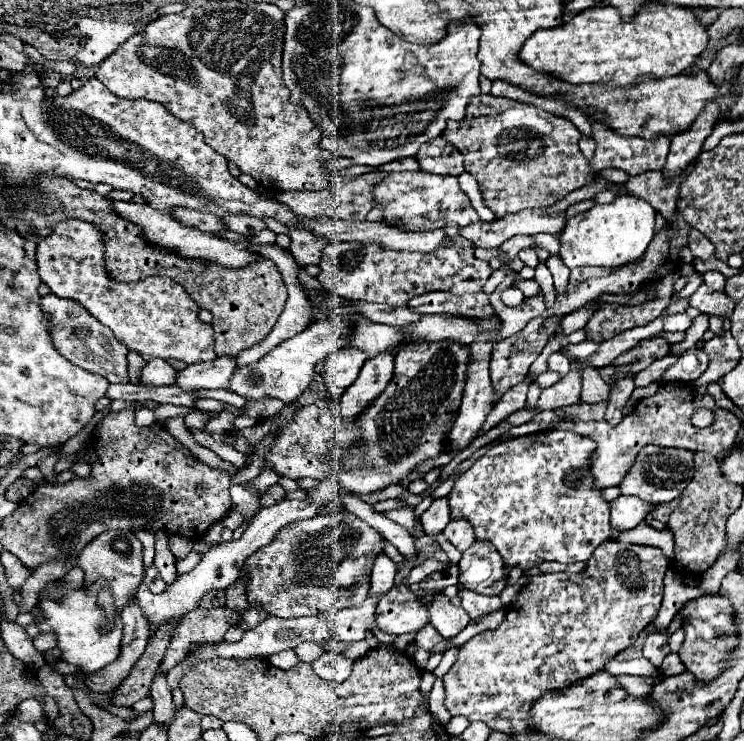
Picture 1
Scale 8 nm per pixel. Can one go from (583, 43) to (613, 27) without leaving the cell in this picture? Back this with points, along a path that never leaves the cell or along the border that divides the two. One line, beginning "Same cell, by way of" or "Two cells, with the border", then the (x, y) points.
Same cell, by way of (585, 45)

